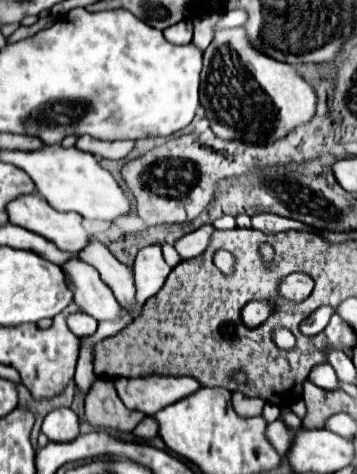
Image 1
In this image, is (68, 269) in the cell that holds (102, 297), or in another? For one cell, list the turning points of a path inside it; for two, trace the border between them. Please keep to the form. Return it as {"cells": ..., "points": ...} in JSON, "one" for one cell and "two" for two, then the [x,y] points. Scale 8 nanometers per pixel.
{"cells":"one","points":[[100,297]]}

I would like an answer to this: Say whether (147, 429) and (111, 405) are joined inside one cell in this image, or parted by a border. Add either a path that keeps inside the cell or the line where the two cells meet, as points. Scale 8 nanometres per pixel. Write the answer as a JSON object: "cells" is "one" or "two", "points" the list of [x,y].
{"cells":"two","points":[[131,435],[132,431],[143,421],[143,418],[145,418],[145,416]]}

